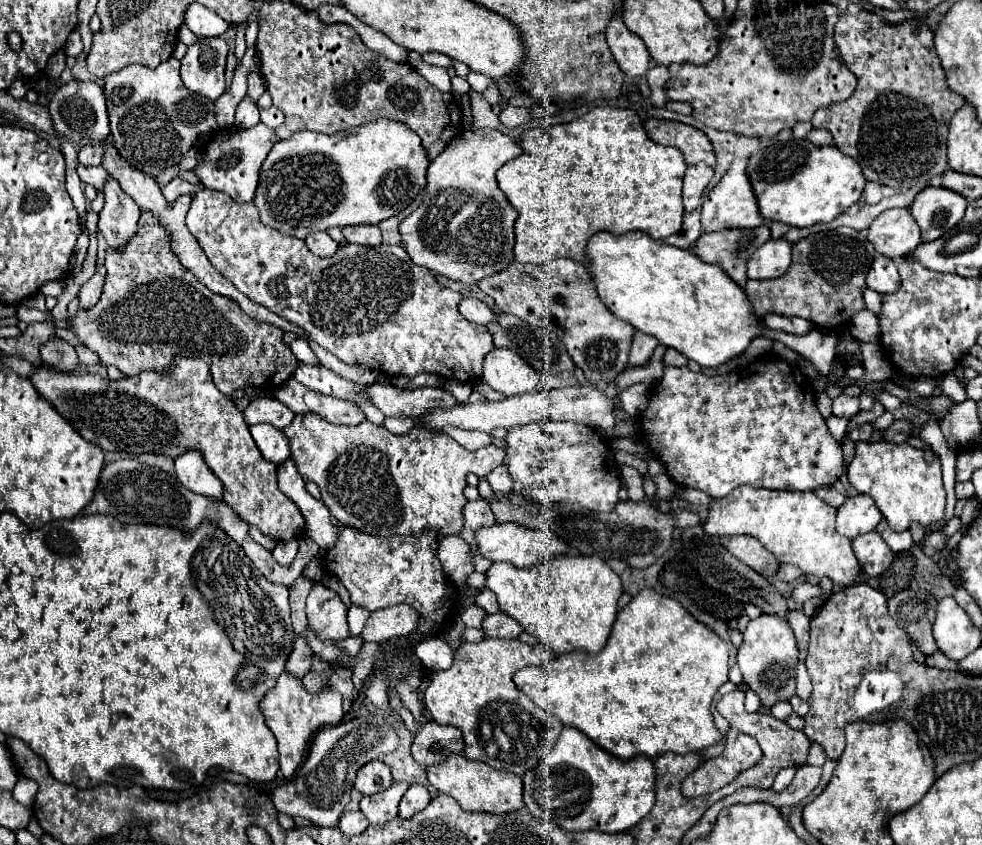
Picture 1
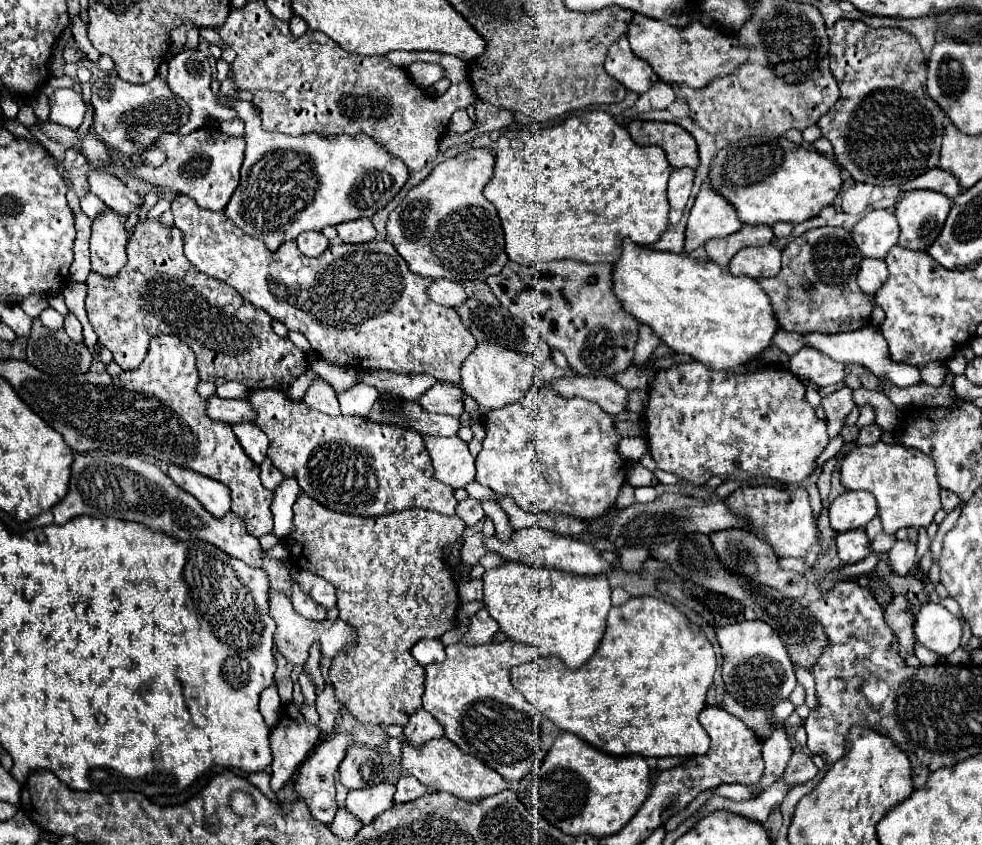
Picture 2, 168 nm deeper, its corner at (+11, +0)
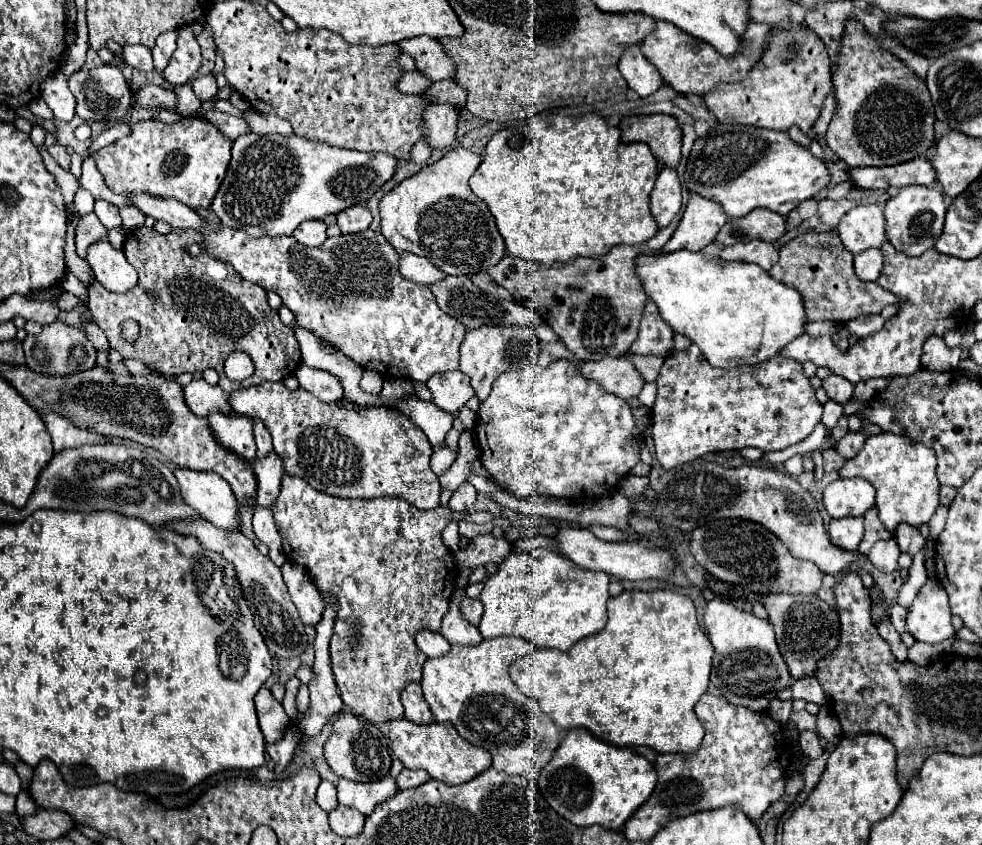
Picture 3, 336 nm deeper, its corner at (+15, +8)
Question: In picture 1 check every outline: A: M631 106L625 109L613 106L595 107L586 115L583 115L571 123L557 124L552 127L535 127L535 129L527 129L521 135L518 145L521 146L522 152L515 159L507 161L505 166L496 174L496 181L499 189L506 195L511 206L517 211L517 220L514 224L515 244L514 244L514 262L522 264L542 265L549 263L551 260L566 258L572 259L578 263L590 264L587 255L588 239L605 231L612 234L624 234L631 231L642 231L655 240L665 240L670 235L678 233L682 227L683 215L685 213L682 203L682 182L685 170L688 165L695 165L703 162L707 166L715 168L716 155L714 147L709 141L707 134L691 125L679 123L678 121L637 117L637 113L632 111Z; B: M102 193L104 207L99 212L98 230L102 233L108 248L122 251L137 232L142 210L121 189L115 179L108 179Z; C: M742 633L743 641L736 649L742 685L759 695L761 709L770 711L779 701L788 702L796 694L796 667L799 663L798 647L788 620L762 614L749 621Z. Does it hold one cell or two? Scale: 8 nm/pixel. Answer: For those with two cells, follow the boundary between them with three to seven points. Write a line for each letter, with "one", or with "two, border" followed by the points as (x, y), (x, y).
A: two, border (643, 119), (642, 123), (646, 134), (659, 144), (674, 146), (682, 154), (687, 165)
B: one
C: one

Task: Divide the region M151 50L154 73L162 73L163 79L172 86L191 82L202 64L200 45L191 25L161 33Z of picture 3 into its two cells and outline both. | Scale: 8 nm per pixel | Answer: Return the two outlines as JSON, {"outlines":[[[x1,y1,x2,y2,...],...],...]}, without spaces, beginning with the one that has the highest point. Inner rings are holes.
{"outlines":[[[191,25,177,29,176,46,162,75,168,84,181,86,193,80,202,64,200,45,196,42]],[[177,30,165,31,158,36,155,47,152,48,154,73,163,73,176,49]]]}

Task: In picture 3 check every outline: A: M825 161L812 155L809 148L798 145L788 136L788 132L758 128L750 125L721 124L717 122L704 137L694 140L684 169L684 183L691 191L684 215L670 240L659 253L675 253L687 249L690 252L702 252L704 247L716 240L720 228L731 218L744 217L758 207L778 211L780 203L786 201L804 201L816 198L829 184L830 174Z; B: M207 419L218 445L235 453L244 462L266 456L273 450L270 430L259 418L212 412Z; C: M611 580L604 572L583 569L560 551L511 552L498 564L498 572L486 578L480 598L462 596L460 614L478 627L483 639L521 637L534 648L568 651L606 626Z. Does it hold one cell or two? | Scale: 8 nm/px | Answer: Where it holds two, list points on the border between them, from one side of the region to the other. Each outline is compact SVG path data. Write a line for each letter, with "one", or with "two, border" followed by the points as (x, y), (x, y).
A: two, border (691, 194), (696, 193), (701, 197), (710, 198), (730, 218)
B: two, border (249, 417), (252, 421), (257, 457)
C: two, border (480, 598), (483, 608), (477, 625)

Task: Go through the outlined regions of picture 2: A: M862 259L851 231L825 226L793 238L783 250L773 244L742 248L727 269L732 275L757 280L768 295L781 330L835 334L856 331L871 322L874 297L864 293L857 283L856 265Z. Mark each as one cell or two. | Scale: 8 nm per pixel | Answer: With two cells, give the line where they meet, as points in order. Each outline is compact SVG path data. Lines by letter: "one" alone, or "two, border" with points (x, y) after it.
A: two, border (781, 250), (780, 268), (776, 274), (771, 277), (760, 277), (757, 280)

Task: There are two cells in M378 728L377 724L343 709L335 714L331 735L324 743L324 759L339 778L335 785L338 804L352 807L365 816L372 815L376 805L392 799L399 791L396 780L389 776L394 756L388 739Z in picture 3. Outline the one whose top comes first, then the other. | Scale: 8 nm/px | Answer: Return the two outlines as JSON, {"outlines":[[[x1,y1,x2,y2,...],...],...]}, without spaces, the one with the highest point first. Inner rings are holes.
{"outlines":[[[343,709,335,714,330,737,324,743,324,759,332,771,339,777,359,783,379,781,384,776,389,776,392,760,388,739,378,729,377,724,371,724,363,718]],[[384,776,379,781,366,783,339,777,335,787,338,804,352,807,365,816,372,815,376,805,392,799,399,791,396,780,390,776]]]}

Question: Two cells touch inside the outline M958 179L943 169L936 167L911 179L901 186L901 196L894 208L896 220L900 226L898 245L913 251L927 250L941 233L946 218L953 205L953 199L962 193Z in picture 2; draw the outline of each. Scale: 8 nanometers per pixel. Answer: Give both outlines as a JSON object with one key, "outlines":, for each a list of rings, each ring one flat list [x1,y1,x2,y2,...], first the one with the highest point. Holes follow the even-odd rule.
{"outlines":[[[939,167,926,171,923,175,919,175,916,179,911,179,911,181,901,186,902,193,916,189,936,191,946,195,950,200,958,197,963,190,960,182,952,173]],[[916,189,903,192,894,208,900,226,900,238,897,244,913,251,927,250,940,235,952,205,953,200,936,191]]]}

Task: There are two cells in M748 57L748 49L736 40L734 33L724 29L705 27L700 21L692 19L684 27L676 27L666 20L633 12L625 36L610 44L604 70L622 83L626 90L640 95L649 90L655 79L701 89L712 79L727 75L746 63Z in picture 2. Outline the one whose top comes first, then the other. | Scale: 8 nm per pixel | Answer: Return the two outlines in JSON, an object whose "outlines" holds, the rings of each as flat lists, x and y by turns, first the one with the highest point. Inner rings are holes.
{"outlines":[[[633,12,625,36,632,51,652,67,657,79,673,85,688,85,693,89,701,89,712,79,729,74,746,63,749,57,748,49,736,40,734,33,716,26,705,27,692,19,684,27,676,27,666,20]],[[626,36,615,39,610,44,604,70,608,75,622,83,626,90,635,91,638,95,647,92,657,79,652,67,644,59,635,55,629,46]]]}

